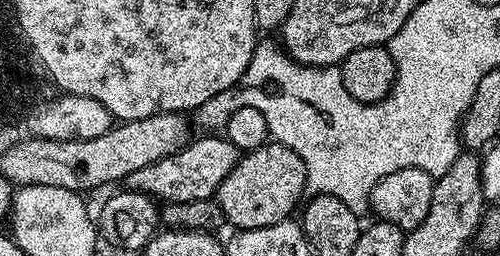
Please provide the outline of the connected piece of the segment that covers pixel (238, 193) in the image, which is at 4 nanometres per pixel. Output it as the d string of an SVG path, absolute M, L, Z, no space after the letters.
M269 140L262 147L249 149L241 156L234 171L222 179L214 199L222 207L225 222L233 225L233 230L257 229L289 220L296 204L297 209L301 204L300 196L305 196L307 187L306 163L302 163L290 147Z

